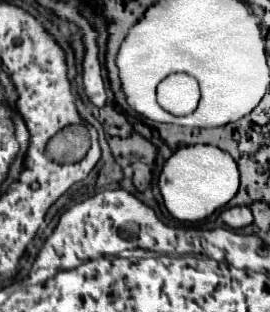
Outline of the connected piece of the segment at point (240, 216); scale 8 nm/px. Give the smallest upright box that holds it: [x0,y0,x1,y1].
[221,207,253,229]

